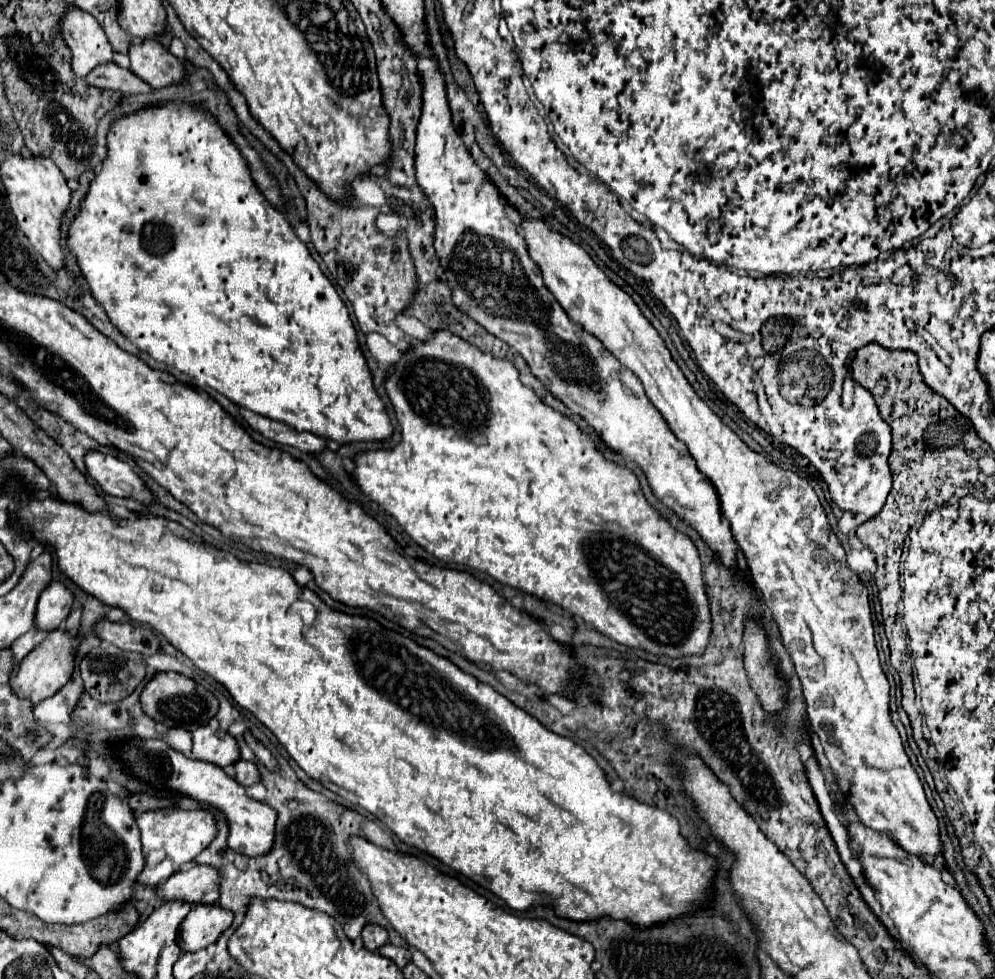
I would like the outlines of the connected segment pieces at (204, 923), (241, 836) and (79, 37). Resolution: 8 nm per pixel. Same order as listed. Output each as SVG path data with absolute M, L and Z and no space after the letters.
M197 904L183 920L177 934L177 944L185 952L203 950L217 942L217 938L231 926L231 922L231 910L225 910L219 904Z
M131 740L119 746L121 758L125 764L129 764L129 772L137 778L143 778L145 782L153 784L161 790L177 790L185 796L191 796L199 802L209 802L217 806L229 820L229 848L235 852L241 852L245 856L257 858L269 852L273 848L273 832L277 822L277 812L269 804L257 802L247 796L245 788L237 784L231 776L227 776L219 766L193 760L183 756L181 752L175 752L169 744L163 740Z
M79 8L67 10L61 22L61 34L73 52L73 70L85 78L99 64L113 62L113 46L97 20Z

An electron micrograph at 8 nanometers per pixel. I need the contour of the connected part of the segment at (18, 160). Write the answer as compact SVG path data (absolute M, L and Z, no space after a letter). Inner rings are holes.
M9 156L1 164L1 178L7 188L11 210L15 214L23 234L29 238L31 246L45 258L45 262L51 268L61 270L65 266L65 258L63 258L61 246L59 246L59 238L61 238L59 224L61 224L61 216L65 214L65 210L69 208L69 202L71 202L71 190L67 186L65 176L55 166L55 162L49 158Z

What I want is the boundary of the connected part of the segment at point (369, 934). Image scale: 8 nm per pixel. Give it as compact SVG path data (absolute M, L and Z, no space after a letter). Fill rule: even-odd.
M367 924L363 928L363 932L361 932L361 940L363 940L363 946L367 950L381 948L383 944L387 944L387 938L389 938L387 930L383 926L379 926L379 924Z

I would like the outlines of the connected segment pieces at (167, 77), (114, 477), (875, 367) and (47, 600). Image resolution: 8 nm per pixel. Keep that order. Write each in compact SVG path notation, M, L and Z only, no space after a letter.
M155 40L131 44L129 58L131 70L153 88L175 86L185 78L185 64Z
M87 452L85 464L89 476L111 496L133 498L145 506L155 502L155 496L147 490L145 482L133 472L133 468L111 454Z
M869 344L857 350L851 368L853 378L873 394L881 416L887 420L893 432L901 432L901 428L917 428L917 432L921 432L921 428L929 428L929 424L957 420L957 410L921 380L915 352L885 350L879 344Z
M51 582L39 596L35 624L39 630L55 630L69 614L73 606L73 592L63 582Z

